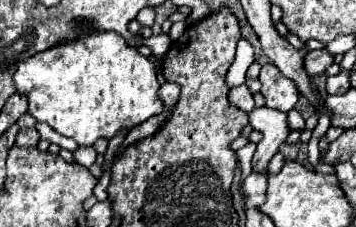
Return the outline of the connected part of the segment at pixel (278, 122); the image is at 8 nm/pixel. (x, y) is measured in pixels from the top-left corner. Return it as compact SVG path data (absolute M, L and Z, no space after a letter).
M259 107L249 113L249 123L253 129L263 133L263 139L259 141L253 157L253 171L267 173L267 165L271 157L279 151L279 145L287 139L291 131L287 125L287 115L277 109Z

